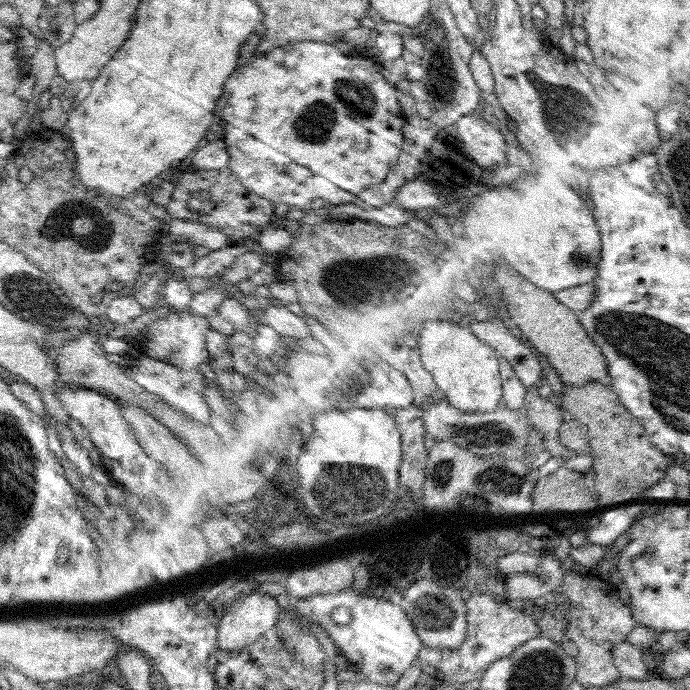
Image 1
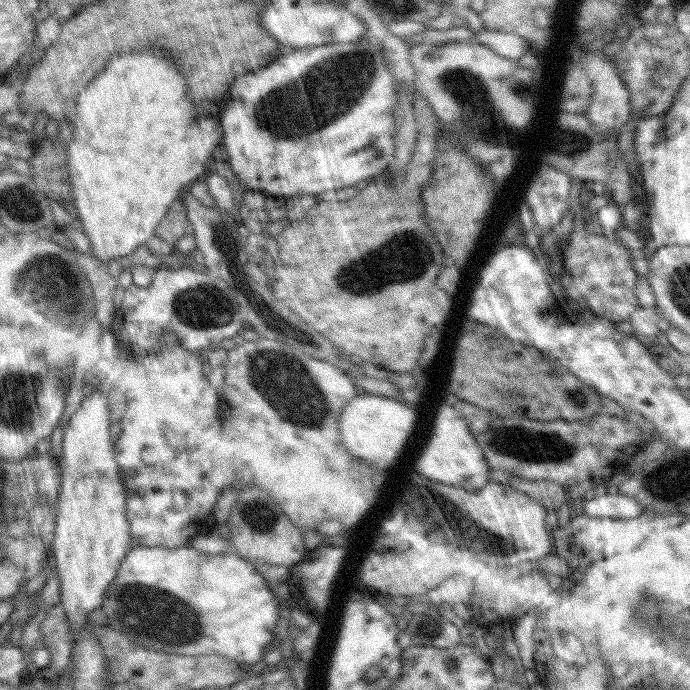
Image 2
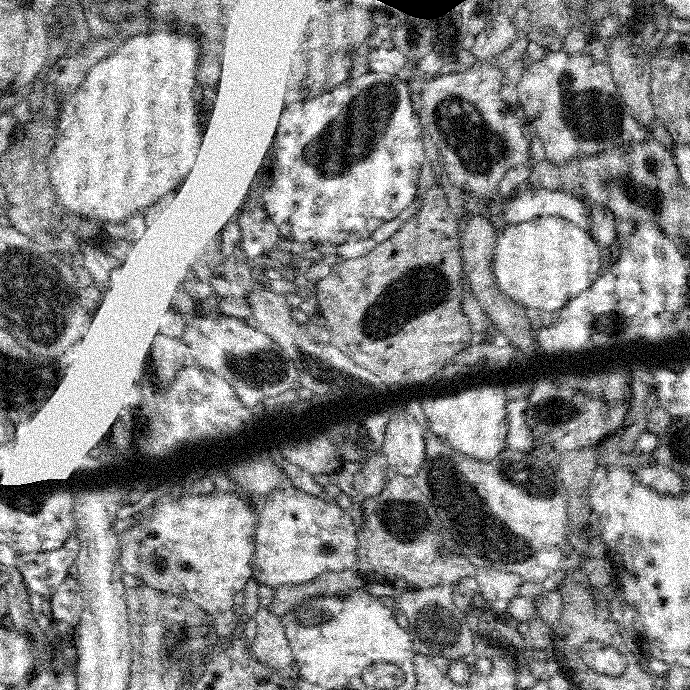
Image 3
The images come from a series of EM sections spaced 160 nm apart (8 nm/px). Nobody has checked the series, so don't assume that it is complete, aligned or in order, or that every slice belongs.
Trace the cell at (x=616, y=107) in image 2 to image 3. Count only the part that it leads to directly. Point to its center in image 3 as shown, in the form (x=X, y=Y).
(x=632, y=76)

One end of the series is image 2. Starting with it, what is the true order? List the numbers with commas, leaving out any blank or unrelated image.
2, 3, 1

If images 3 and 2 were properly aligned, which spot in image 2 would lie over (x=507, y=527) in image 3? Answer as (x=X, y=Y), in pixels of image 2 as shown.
(x=472, y=528)

